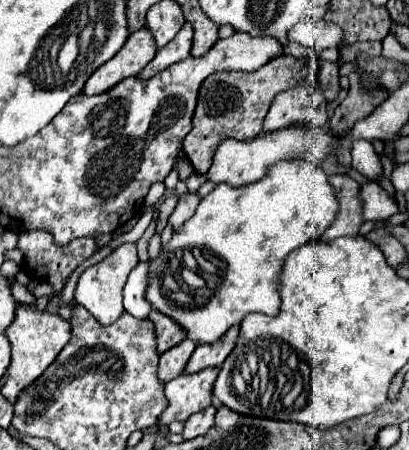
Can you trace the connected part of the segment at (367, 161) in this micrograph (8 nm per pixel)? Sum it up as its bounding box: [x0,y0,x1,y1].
[352,141,382,181]

